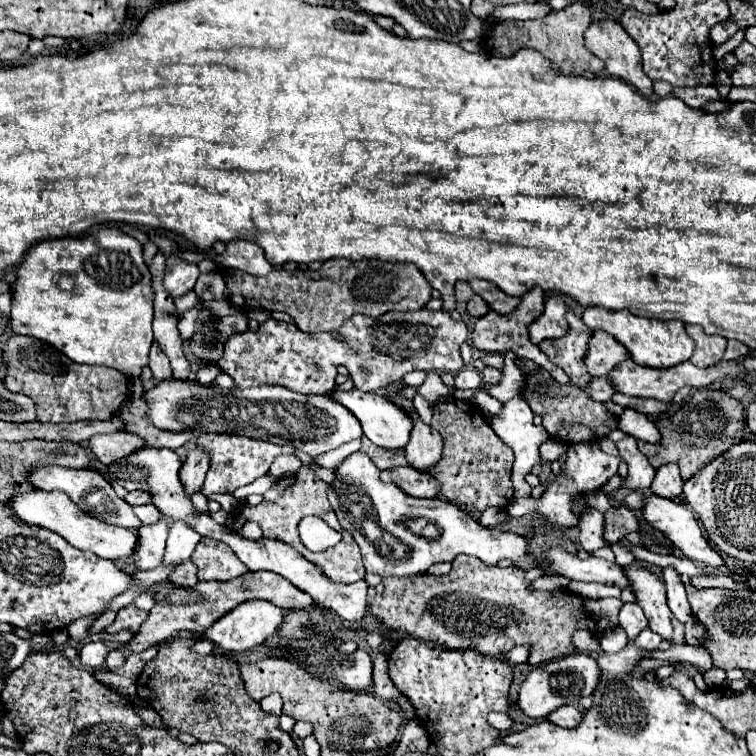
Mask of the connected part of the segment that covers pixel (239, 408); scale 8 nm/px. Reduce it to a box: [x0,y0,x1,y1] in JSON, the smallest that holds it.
[143,380,361,456]

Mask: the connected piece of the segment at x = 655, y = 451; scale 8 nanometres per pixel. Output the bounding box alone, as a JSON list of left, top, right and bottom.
[637,390,743,480]

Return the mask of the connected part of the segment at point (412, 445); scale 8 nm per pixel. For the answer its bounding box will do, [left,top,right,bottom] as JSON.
[385,392,443,470]

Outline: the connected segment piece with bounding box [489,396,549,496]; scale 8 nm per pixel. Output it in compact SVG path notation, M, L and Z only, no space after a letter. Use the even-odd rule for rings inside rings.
M521 396L511 398L509 402L503 404L499 414L491 414L491 422L489 426L493 428L493 432L515 452L515 464L513 464L513 486L515 486L515 496L529 496L531 494L531 486L525 482L525 474L529 474L529 470L541 462L539 458L539 446L549 440L549 434L545 432L543 426L535 426L533 424L533 412L527 406L527 402Z

